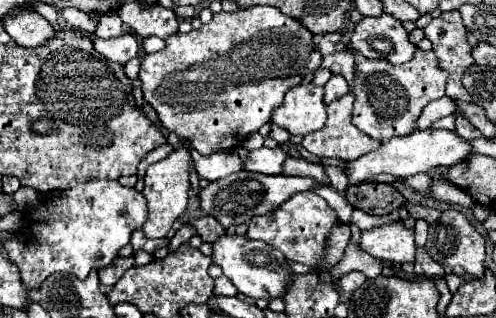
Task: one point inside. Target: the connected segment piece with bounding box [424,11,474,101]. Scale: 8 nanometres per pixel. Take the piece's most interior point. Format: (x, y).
(448, 35)

